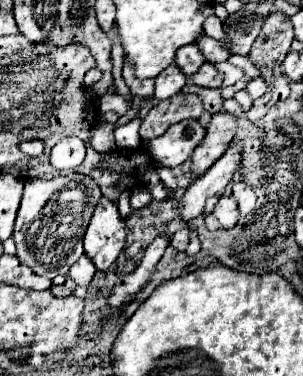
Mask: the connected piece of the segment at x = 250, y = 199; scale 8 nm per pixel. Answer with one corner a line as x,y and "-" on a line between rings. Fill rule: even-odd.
236,182
234,184
232,198
238,202
238,208
240,208
242,216
248,216
254,210
254,206
256,206
256,192
246,182

